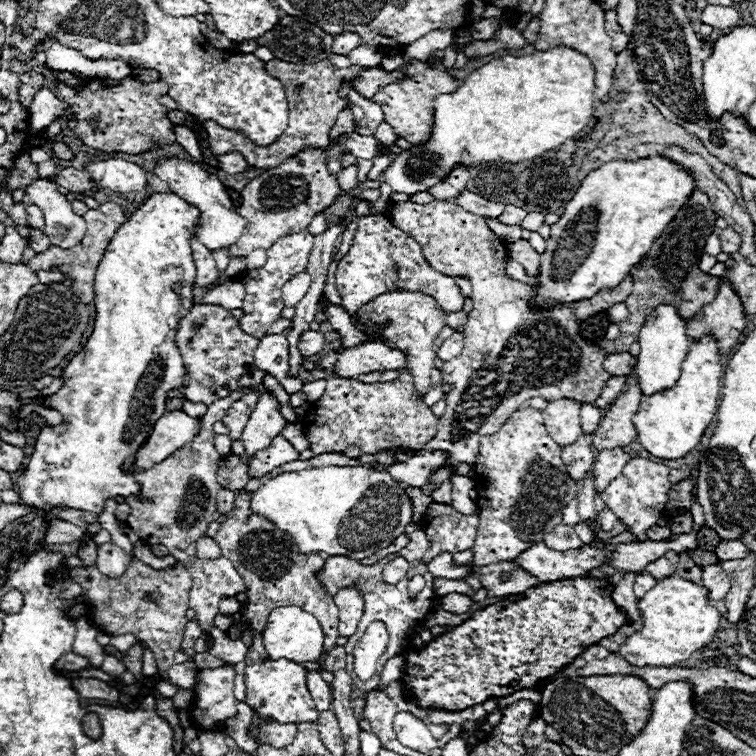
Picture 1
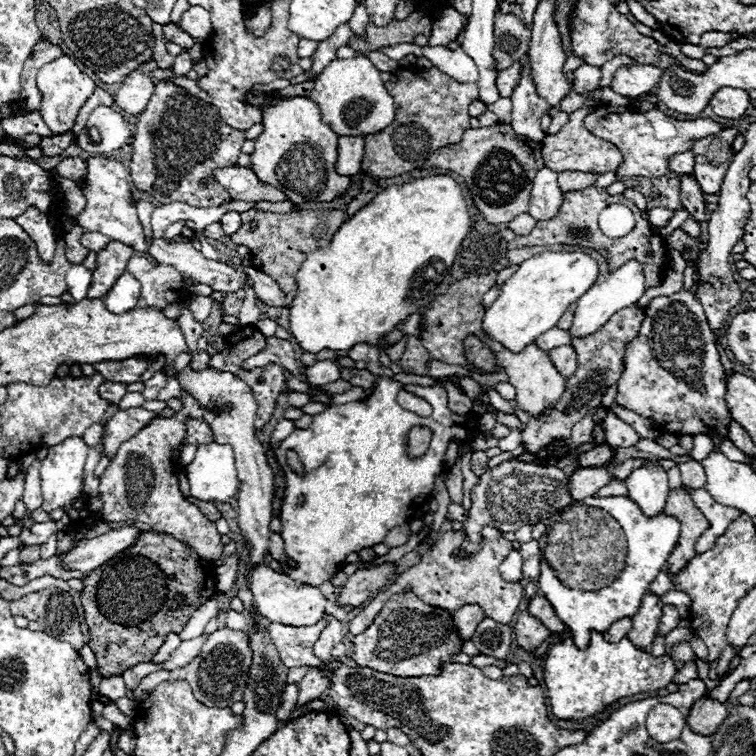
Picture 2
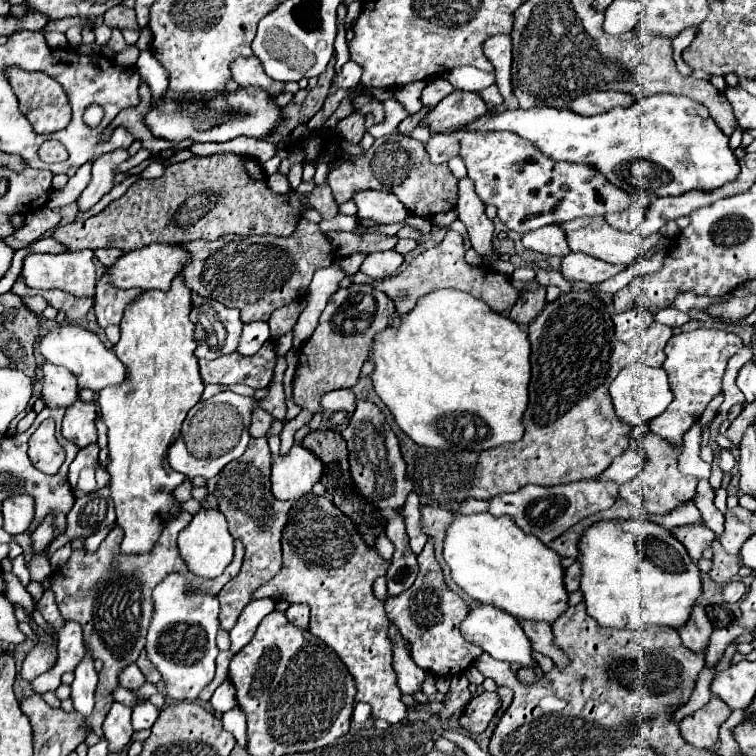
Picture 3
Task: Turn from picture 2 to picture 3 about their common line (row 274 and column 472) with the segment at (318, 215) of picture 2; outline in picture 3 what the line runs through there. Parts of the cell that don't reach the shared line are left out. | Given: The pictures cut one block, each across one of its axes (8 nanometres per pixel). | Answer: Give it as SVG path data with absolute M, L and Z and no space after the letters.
M448 230L442 244L418 254L404 272L400 272L398 276L376 280L372 284L372 288L376 288L376 290L384 292L386 296L390 296L400 314L408 314L416 306L418 298L438 290L438 288L454 288L454 290L468 292L474 298L484 300L494 312L500 312L500 314L508 312L514 306L514 302L518 300L518 292L510 286L510 280L504 274L498 274L490 268L472 268L464 262L462 236L454 230Z

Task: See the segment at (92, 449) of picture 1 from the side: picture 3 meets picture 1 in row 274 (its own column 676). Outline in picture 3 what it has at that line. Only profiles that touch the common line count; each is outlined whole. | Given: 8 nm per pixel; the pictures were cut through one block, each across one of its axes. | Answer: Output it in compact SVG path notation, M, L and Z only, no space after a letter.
M656 94L648 98L636 100L628 108L612 108L604 114L596 116L580 116L568 108L548 108L534 106L528 110L522 108L500 108L496 112L488 112L476 122L470 122L462 130L470 132L512 132L520 134L520 138L538 146L542 154L556 162L574 162L588 164L596 168L608 182L616 188L632 194L632 196L680 196L688 190L716 190L724 182L734 180L740 174L738 160L728 146L728 136L716 126L708 108L686 98L672 94Z

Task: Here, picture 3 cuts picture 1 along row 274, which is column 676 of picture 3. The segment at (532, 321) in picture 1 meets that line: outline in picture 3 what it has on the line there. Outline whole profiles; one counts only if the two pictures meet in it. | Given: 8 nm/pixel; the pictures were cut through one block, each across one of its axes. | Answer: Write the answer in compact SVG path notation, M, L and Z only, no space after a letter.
M652 432L646 434L646 438L642 440L642 446L648 454L646 464L642 466L640 474L634 480L624 482L620 486L620 496L632 506L632 516L646 516L646 514L664 516L664 514L672 512L678 504L692 500L696 496L698 478L680 474L680 470L678 470L680 450L676 446L672 446L670 442L666 442L664 438L652 434Z

